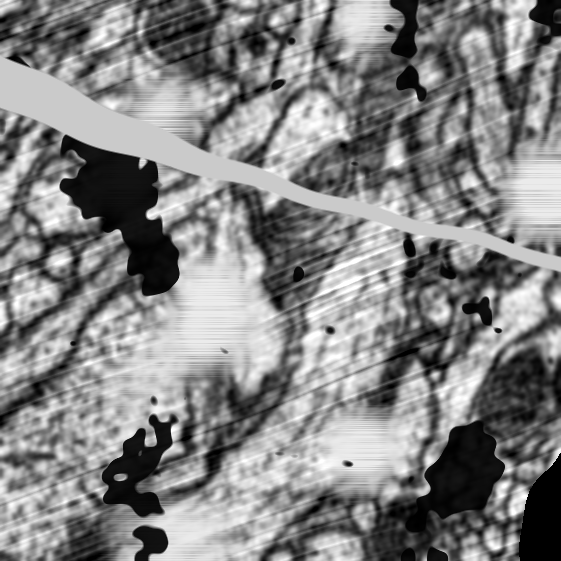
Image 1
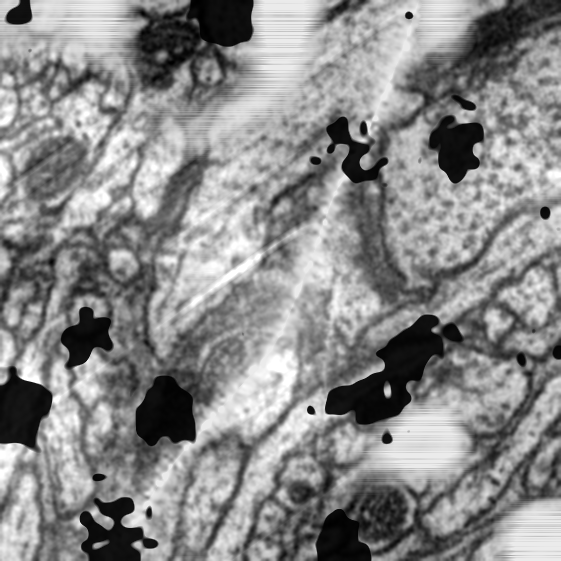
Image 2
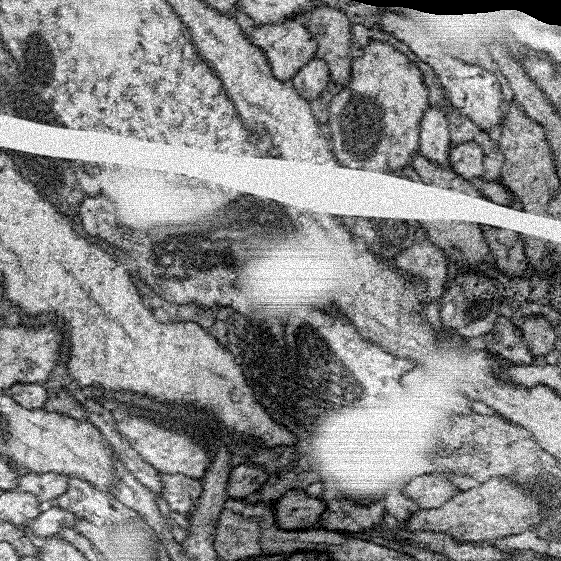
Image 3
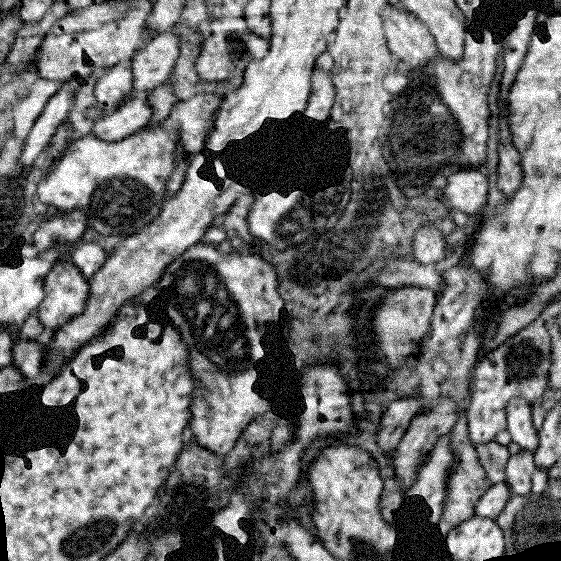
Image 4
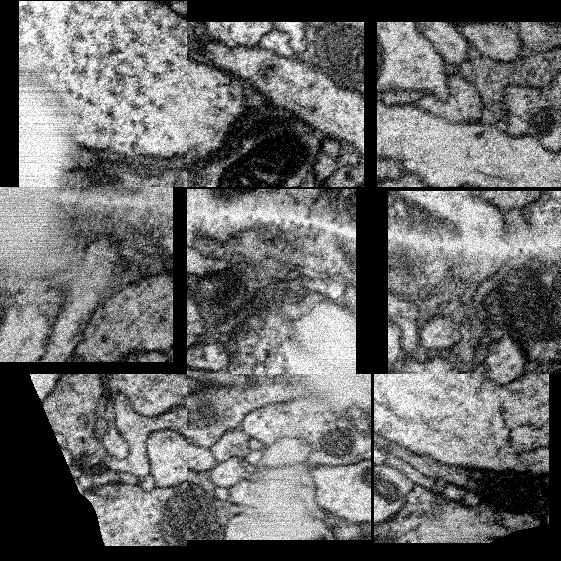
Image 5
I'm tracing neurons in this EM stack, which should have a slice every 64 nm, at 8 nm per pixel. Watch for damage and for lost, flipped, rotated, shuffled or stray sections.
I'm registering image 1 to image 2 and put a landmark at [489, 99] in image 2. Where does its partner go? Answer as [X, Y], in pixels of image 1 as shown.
[88, 487]

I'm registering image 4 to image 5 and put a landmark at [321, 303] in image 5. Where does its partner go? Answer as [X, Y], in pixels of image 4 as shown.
[367, 313]

